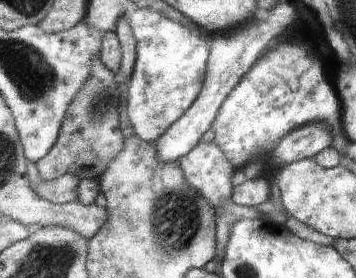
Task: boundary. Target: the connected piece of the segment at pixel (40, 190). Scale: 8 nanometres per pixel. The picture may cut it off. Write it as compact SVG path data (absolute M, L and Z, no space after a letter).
M28 162L27 177L31 190L46 202L53 202L62 206L77 200L79 179L71 174L49 181L40 175L36 163Z

